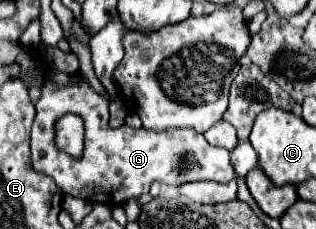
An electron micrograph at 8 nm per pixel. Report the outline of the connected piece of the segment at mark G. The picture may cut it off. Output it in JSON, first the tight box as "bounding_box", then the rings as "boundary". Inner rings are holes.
{"bounding_box":[31,73,235,205],"boundary":[[[77,73],[71,75],[73,81],[69,85],[57,85],[53,81],[43,81],[41,83],[41,99],[37,103],[37,117],[33,123],[31,131],[31,167],[35,171],[47,173],[53,177],[57,187],[63,189],[63,193],[79,197],[83,201],[107,201],[121,205],[127,199],[135,199],[143,193],[149,193],[149,185],[153,181],[161,181],[165,185],[183,185],[187,181],[217,181],[217,183],[227,183],[235,177],[233,165],[229,161],[229,151],[221,147],[211,147],[203,135],[195,133],[193,129],[169,129],[169,131],[147,131],[147,129],[131,129],[131,127],[117,127],[111,129],[109,125],[109,115],[107,115],[107,99],[103,99],[91,85],[89,81]],[[75,113],[83,119],[85,123],[85,149],[81,157],[71,157],[69,153],[63,153],[55,145],[55,123],[59,117]]]}

